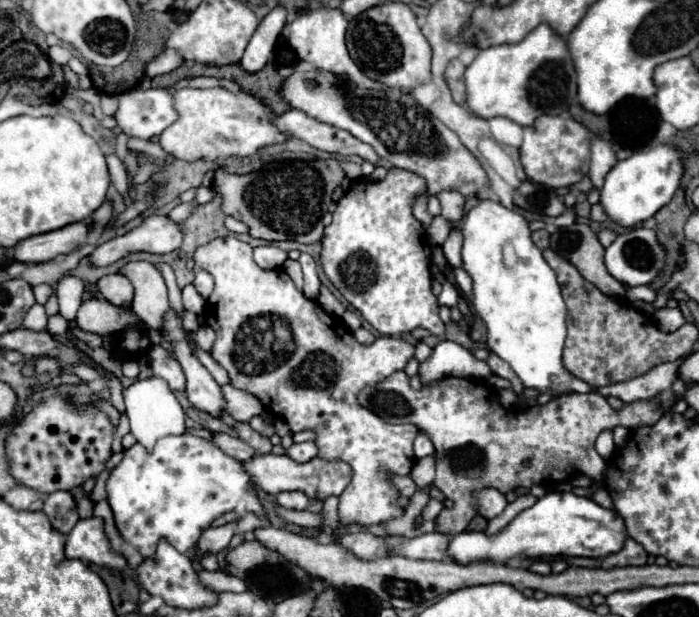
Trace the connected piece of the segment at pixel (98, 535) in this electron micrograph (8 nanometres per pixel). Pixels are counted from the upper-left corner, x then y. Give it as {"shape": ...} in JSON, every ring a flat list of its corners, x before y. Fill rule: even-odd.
{"shape":[[98,517,76,523,66,537,66,557,104,565,114,571,122,571,126,567,126,559,110,549,110,543,104,535,104,521]]}

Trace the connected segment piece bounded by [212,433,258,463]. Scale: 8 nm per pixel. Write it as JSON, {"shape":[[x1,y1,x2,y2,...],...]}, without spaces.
{"shape":[[214,435,212,437,212,443,218,445,226,455,238,459,238,461,250,461,250,457,256,457,256,449,252,449,248,443,244,443,242,439,236,439,236,437,228,437,228,435]]}

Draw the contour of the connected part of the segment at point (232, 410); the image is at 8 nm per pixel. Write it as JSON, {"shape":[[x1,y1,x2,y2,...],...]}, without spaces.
{"shape":[[222,385,222,393,226,399,226,411,236,419,236,421,250,421,254,415,260,415,264,411,264,405,250,393,244,393,240,389,234,389,232,385]]}

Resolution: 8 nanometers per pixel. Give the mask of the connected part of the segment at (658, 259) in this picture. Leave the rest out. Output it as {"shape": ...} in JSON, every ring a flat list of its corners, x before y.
{"shape":[[634,227,616,237,616,241,606,249,604,261,606,261,610,275,616,277,620,283,624,283,628,287,650,285,662,275,662,269,666,265,666,249,660,245,660,241,652,229]]}

